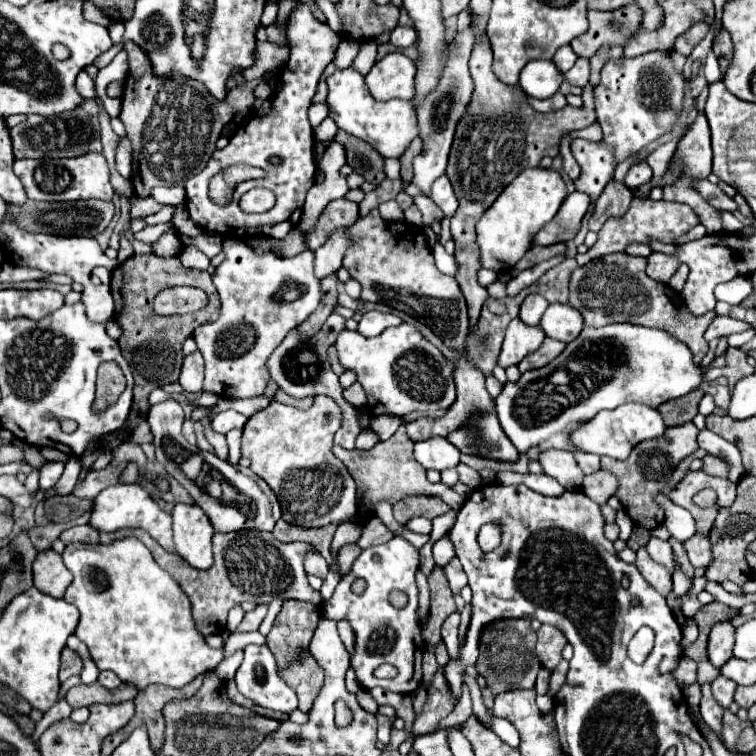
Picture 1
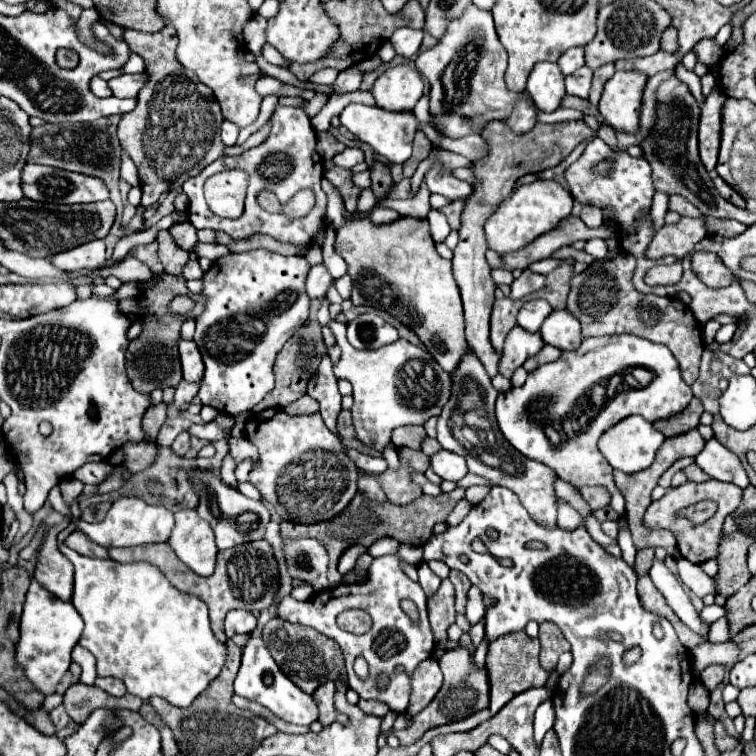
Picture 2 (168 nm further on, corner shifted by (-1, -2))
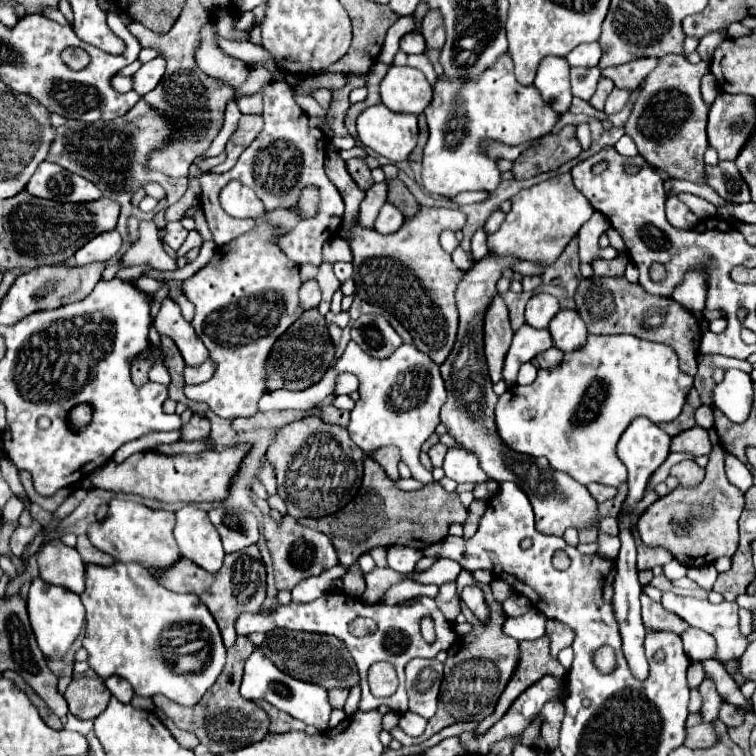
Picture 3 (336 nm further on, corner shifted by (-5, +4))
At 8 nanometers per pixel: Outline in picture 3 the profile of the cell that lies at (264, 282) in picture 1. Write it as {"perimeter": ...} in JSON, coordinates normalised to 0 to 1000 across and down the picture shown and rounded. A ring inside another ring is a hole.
{"perimeter":[[[304,241],[291,257],[291,270],[307,286],[333,288],[337,291],[339,299],[336,299],[336,304],[325,307],[323,312],[315,312],[296,325],[288,325],[280,344],[265,360],[259,360],[254,368],[243,370],[243,376],[241,376],[243,389],[259,405],[254,431],[259,437],[259,442],[265,444],[265,450],[270,452],[270,458],[278,463],[278,471],[283,471],[283,479],[288,484],[286,495],[275,505],[267,505],[262,511],[243,511],[243,521],[246,521],[246,526],[251,526],[257,532],[272,532],[278,537],[278,542],[291,553],[317,553],[317,550],[333,550],[341,545],[341,529],[352,519],[352,508],[349,508],[352,505],[352,500],[349,500],[352,497],[352,489],[349,489],[352,474],[354,474],[362,452],[368,450],[368,444],[376,442],[378,434],[384,429],[389,429],[394,423],[394,418],[399,415],[399,407],[394,405],[394,384],[399,378],[397,365],[394,365],[394,349],[386,347],[370,331],[365,315],[378,310],[394,295],[396,290],[410,288],[418,283],[421,251],[405,249],[390,276],[354,280],[349,275],[349,270],[344,267],[344,262],[336,257],[336,251],[331,251],[328,246],[323,246],[317,241]]]}

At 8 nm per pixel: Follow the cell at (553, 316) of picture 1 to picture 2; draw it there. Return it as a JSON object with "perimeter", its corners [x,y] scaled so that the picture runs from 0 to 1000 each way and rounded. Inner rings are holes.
{"perimeter":[[[733,410],[720,423],[714,442],[722,455],[730,455],[741,463],[762,463],[770,452],[767,429],[751,410]]]}

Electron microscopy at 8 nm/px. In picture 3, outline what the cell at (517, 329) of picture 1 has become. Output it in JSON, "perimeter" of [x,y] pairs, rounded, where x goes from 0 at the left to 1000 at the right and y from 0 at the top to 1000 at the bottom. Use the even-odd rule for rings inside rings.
{"perimeter":[[[698,429],[688,431],[688,437],[680,439],[677,458],[669,468],[667,479],[667,503],[669,511],[683,511],[683,495],[693,479],[701,479],[706,471],[717,468],[720,463],[730,460],[730,444],[725,437],[712,437]]]}

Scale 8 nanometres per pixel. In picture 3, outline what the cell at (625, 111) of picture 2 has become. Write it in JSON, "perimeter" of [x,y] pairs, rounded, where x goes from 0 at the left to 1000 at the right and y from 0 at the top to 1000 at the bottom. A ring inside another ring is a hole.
{"perimeter":[[[812,116],[812,119],[807,122],[807,127],[802,130],[802,143],[799,143],[799,148],[802,148],[804,153],[820,148],[820,146],[825,143],[825,138],[831,135],[831,130],[833,130],[833,122],[831,122],[831,119],[817,119],[817,116]]]}

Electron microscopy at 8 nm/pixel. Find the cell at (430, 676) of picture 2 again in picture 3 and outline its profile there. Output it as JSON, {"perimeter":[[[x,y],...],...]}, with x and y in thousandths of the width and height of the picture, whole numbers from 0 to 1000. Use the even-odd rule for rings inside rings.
{"perimeter":[[[542,873],[537,881],[537,913],[542,923],[542,939],[571,950],[577,944],[579,913],[585,902],[585,876],[571,873]]]}

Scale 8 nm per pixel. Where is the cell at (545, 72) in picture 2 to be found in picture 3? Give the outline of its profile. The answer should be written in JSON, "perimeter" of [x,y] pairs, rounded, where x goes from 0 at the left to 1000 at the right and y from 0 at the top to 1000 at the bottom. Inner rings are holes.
{"perimeter":[[[738,74],[720,77],[712,87],[706,114],[738,151],[751,148],[757,122],[754,122],[754,87],[746,77]]]}

